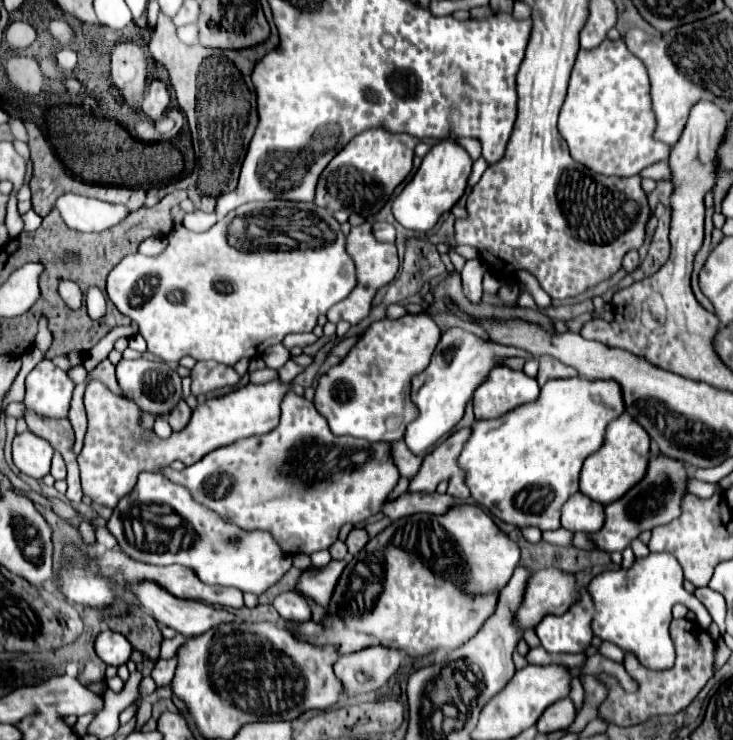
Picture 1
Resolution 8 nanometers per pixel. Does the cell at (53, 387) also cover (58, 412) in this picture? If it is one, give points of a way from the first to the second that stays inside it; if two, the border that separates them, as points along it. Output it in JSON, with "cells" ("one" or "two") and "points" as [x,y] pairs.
{"cells":"one","points":[[53,400]]}

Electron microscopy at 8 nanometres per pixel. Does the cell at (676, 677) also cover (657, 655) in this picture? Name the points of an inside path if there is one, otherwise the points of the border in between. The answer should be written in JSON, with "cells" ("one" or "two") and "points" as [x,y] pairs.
{"cells":"two","points":[[626,655],[635,656],[645,668],[652,671],[669,671],[671,668],[674,668],[676,650],[670,635],[672,620]]}

